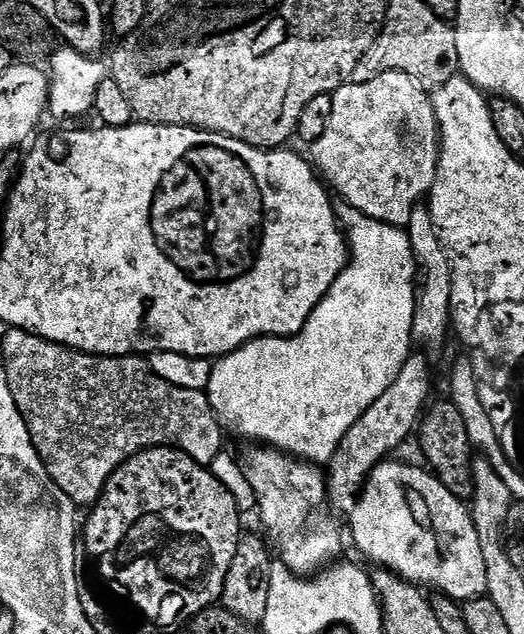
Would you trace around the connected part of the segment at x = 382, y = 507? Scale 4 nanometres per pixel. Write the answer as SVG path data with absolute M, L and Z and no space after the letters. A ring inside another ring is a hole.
M393 459L380 462L367 479L349 514L351 537L375 567L396 573L412 585L435 589L431 591L460 603L482 597L487 592L486 567L471 510L464 498L453 495L453 491L449 491L449 487L445 487L434 472L423 469Z

